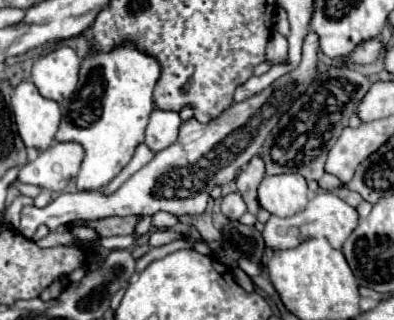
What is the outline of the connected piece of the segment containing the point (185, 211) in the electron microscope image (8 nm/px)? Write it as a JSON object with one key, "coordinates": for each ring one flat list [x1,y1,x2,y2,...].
{"coordinates":[[310,31,304,39,302,61,300,65,276,79,268,89,258,95,252,95,240,103,230,105,220,117,202,125,196,119,180,125,180,135,174,145,158,151,154,159,136,171,118,191,106,195,104,191,76,191,62,193,58,201,48,203,48,207,24,207,20,213,18,233,26,239,32,239,40,225,48,225,50,229,60,229,74,221,98,221,106,217,124,217,124,215,154,215,158,211,172,213,176,217,182,215,200,215,206,209,210,191,214,185,224,185,234,179,234,171,240,171,252,157,258,155,258,147,262,139,272,131,274,123,290,109,290,103,300,95,318,75,318,37]]}

